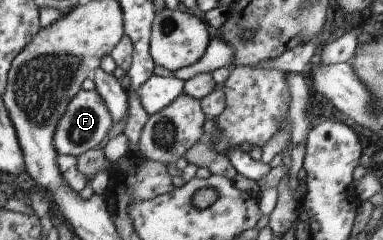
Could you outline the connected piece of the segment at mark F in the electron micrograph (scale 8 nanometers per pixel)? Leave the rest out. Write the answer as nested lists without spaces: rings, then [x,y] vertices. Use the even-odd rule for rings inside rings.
[[[80,89],[68,102],[64,114],[62,114],[52,136],[52,146],[56,150],[56,156],[75,156],[90,149],[102,146],[106,140],[106,134],[112,124],[110,112],[104,106],[104,100],[96,90]]]

